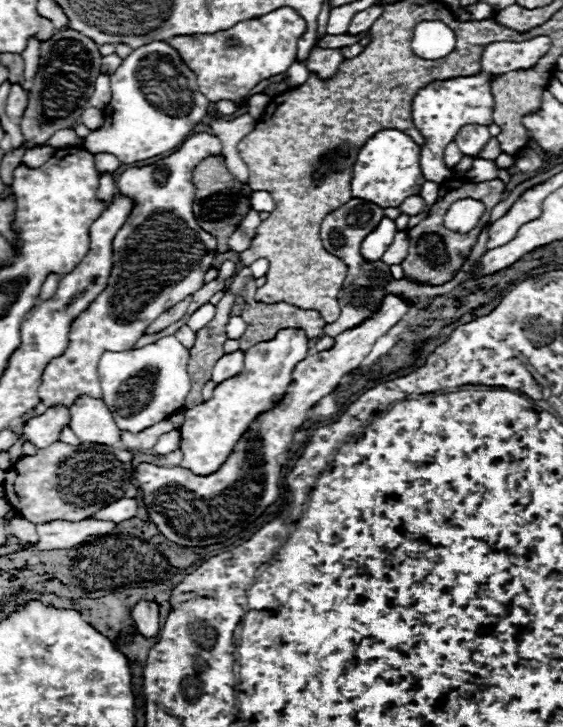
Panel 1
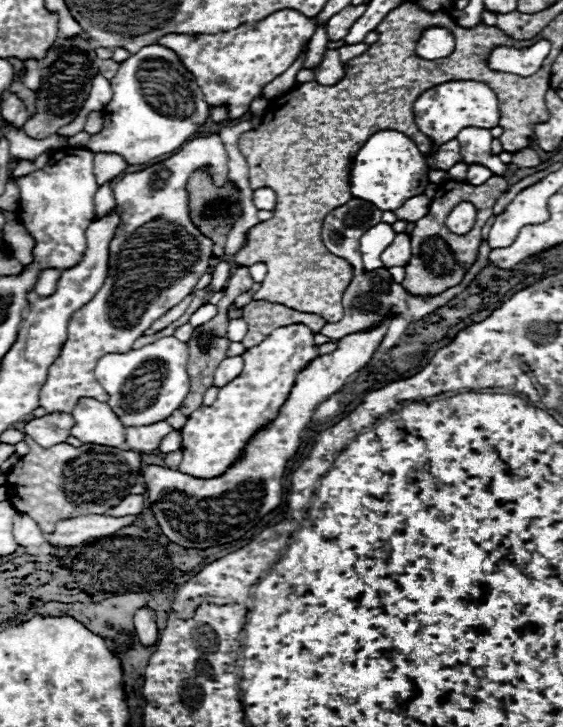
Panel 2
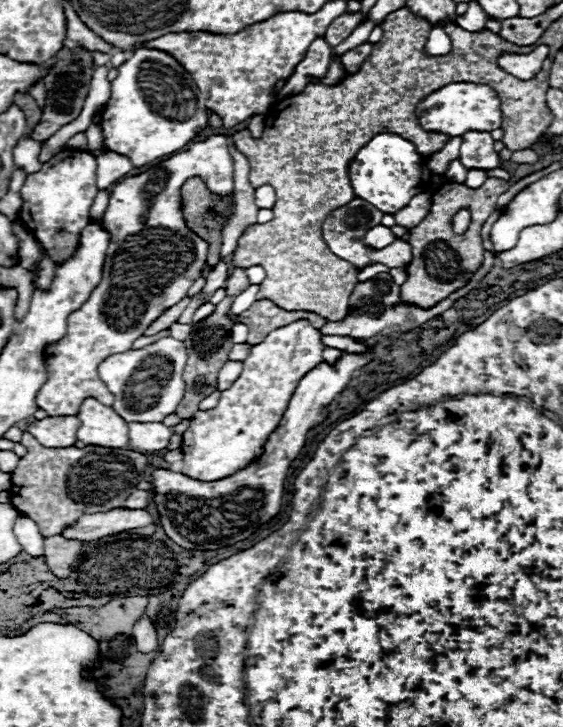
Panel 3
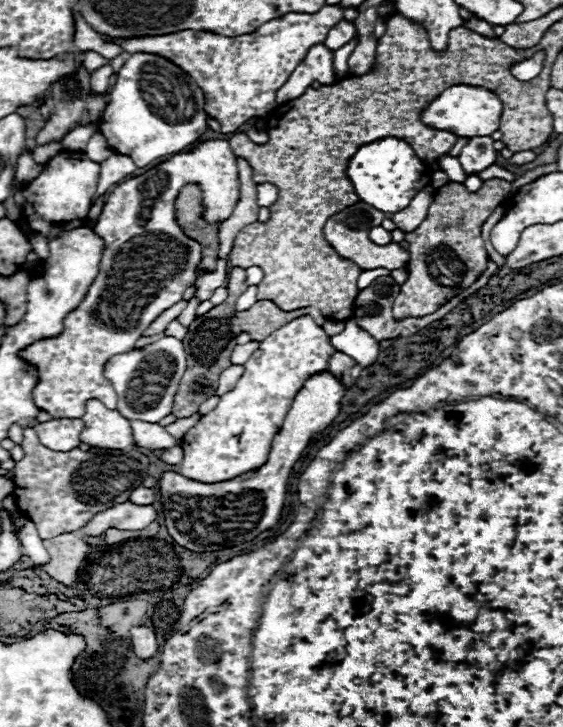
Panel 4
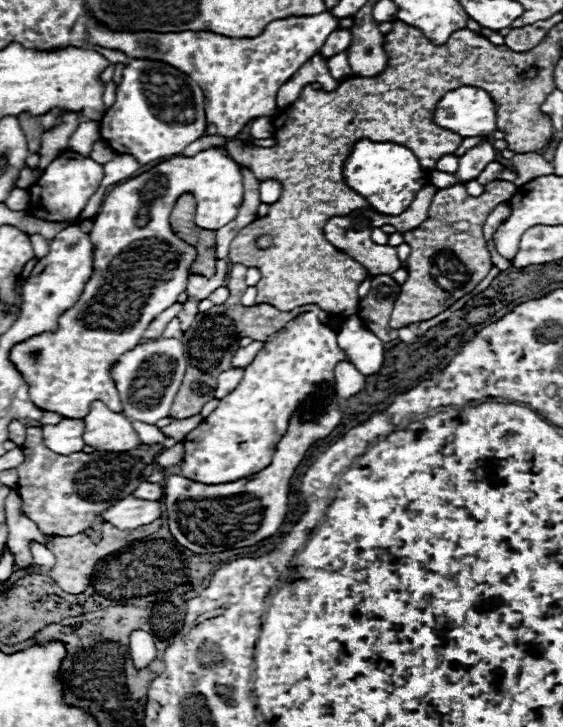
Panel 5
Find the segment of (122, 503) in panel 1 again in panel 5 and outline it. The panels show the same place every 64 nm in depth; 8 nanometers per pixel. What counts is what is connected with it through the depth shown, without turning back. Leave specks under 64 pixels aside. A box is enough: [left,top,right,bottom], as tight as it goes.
[134,482,164,500]

